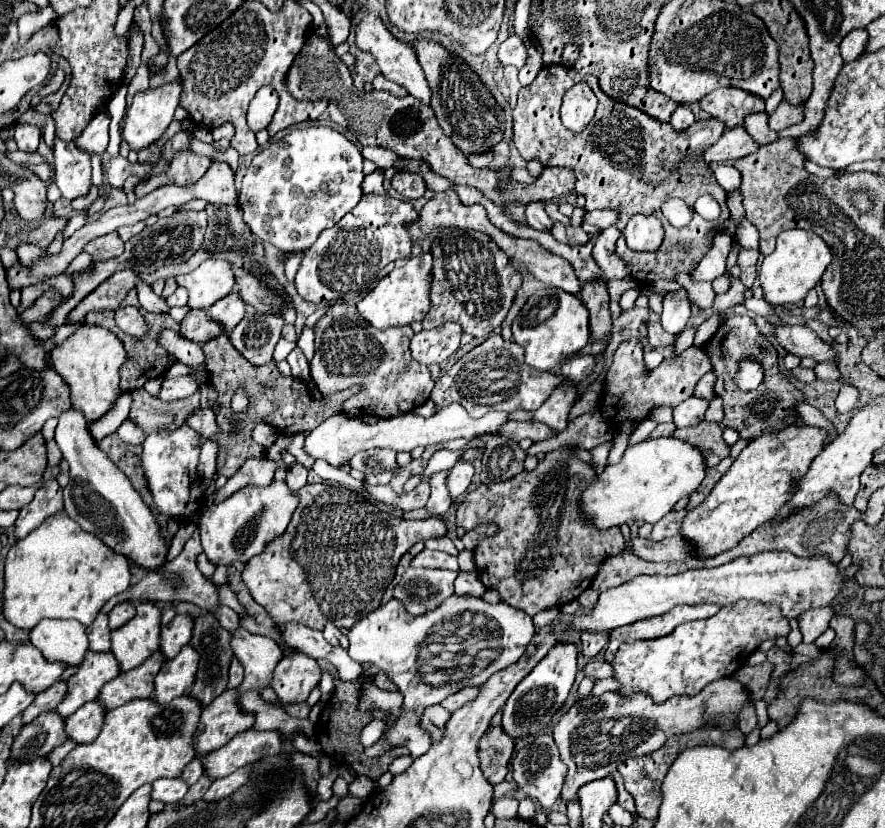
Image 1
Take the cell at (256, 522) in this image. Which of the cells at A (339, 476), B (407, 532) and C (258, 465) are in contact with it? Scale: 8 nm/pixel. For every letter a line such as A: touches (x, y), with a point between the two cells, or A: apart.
A: apart
B: touches (282, 534)
C: touches (243, 487)

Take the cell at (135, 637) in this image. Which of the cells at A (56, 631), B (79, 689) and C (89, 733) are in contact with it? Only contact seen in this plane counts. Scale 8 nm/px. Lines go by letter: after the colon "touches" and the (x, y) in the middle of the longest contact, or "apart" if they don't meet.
A: apart
B: touches (117, 660)
C: apart

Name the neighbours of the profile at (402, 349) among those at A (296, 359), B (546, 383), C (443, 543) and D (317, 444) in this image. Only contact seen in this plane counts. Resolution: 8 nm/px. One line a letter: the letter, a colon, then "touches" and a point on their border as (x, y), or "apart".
A: touches (309, 371)
B: touches (431, 389)
C: apart
D: touches (397, 415)

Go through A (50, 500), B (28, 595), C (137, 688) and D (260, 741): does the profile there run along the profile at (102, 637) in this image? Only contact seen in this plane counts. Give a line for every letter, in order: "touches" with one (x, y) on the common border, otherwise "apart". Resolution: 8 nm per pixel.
A: apart
B: touches (93, 620)
C: apart
D: apart

